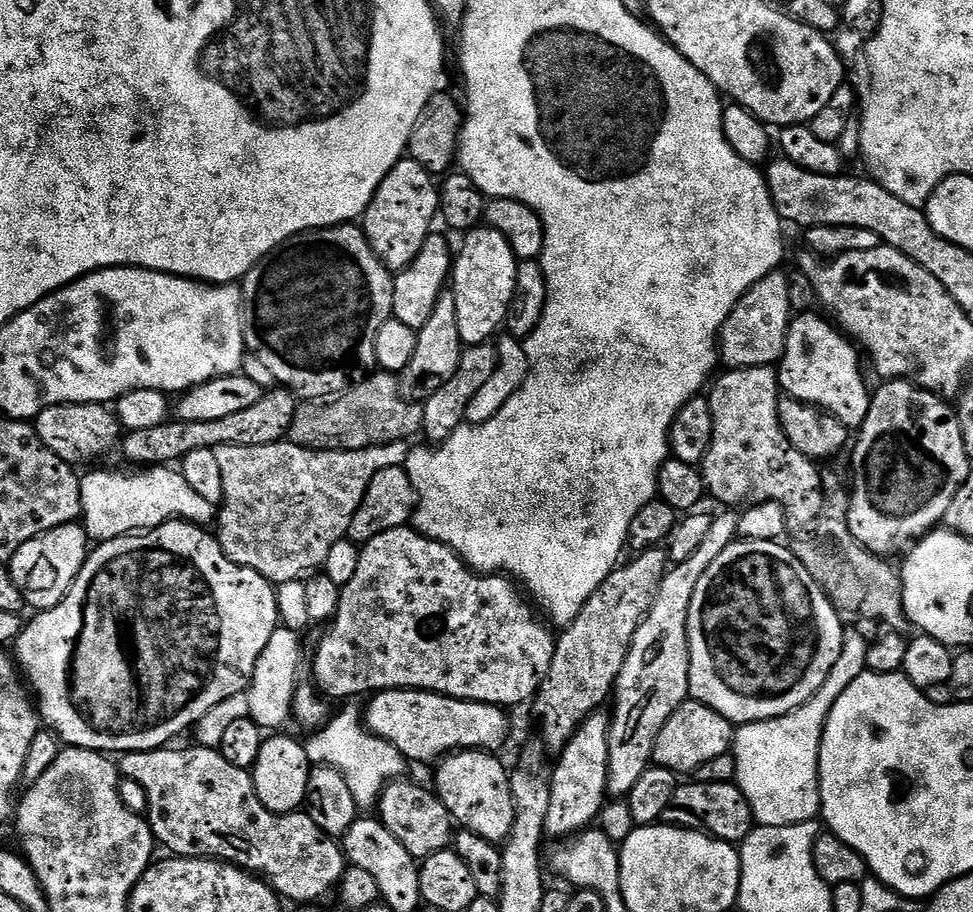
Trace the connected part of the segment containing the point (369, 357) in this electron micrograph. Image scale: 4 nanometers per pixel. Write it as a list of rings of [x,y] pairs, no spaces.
[[[359,223],[335,224],[332,228],[315,228],[312,232],[302,232],[299,236],[293,236],[292,239],[287,240],[284,244],[278,245],[271,256],[266,256],[257,262],[242,281],[244,294],[244,347],[251,355],[258,357],[274,373],[274,378],[279,387],[293,392],[301,401],[323,402],[329,398],[335,398],[340,393],[347,392],[353,384],[362,382],[364,377],[377,367],[376,339],[378,338],[378,330],[382,330],[382,326],[387,320],[393,319],[393,279],[394,276],[390,269],[380,261],[378,254],[374,254],[364,229]]]

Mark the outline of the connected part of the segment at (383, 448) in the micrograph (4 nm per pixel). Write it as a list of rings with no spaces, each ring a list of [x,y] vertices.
[[[399,440],[393,444],[379,444],[373,448],[363,448],[353,452],[315,452],[291,442],[281,442],[270,446],[218,446],[214,451],[218,458],[218,467],[222,469],[222,490],[224,491],[224,502],[218,508],[218,523],[215,525],[214,535],[220,541],[222,550],[226,554],[226,558],[230,558],[230,562],[234,562],[238,566],[246,566],[272,581],[273,585],[281,586],[280,584],[288,584],[291,580],[298,579],[297,581],[299,581],[305,574],[315,573],[324,565],[326,554],[330,554],[334,542],[347,537],[350,522],[354,518],[358,506],[362,506],[362,498],[366,494],[374,474],[378,474],[378,470],[407,465],[410,448],[405,441]]]

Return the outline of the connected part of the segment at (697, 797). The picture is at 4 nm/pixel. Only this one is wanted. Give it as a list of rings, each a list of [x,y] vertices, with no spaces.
[[[681,783],[676,789],[670,806],[666,806],[663,823],[671,824],[674,828],[689,828],[695,832],[704,832],[708,836],[715,836],[717,840],[724,840],[733,846],[743,844],[754,827],[750,802],[735,783]]]

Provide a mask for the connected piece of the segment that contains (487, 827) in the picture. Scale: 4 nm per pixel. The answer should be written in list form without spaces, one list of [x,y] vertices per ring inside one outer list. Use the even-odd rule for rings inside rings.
[[[475,750],[451,753],[439,761],[434,783],[434,791],[446,810],[450,810],[453,821],[461,829],[478,834],[497,846],[503,845],[511,835],[516,814],[512,777],[500,758],[490,752]]]

